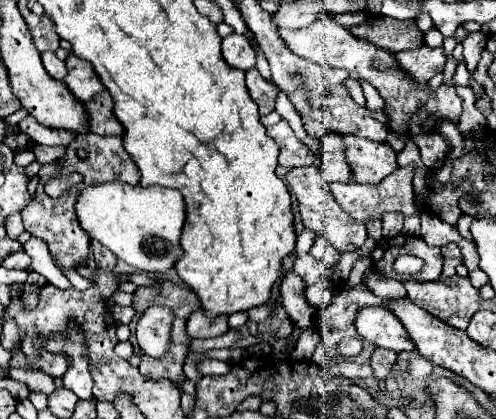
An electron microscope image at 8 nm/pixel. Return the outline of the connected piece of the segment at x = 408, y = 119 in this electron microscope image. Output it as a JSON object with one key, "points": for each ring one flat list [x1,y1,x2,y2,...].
{"points":[[320,18,308,28,300,28,300,30,278,28,278,32,282,40,288,44,288,48,296,52,300,58,312,60,316,64,326,64,332,68,344,68,356,78,368,80,380,92,384,100,384,114,388,118,388,128,396,136,414,138,420,134,428,134,436,130,444,118,458,126,462,114,462,100,456,94,456,86,442,84,432,94,430,84,424,86,416,84,416,80,412,80,412,76,408,76,408,72,400,68,394,52,368,44,368,40,360,40,358,36,350,34,348,28,340,26,336,20]]}

